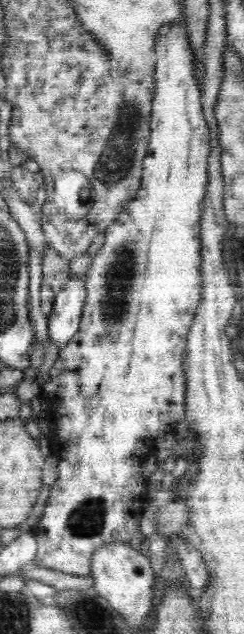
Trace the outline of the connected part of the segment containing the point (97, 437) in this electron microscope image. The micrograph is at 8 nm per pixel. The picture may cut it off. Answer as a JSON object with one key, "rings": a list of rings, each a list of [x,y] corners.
{"rings":[[[184,16],[179,17],[179,21],[165,23],[155,43],[158,61],[153,67],[154,99],[151,108],[150,138],[147,155],[143,161],[141,185],[135,192],[131,203],[128,203],[118,215],[117,221],[114,221],[113,225],[110,225],[104,231],[105,242],[97,251],[84,279],[86,298],[79,329],[69,339],[69,343],[58,353],[58,358],[50,370],[50,380],[45,385],[40,386],[40,393],[38,394],[39,398],[43,398],[47,402],[48,410],[41,411],[41,413],[48,421],[48,426],[51,427],[52,438],[49,447],[51,448],[51,455],[57,457],[59,464],[57,466],[58,478],[50,489],[50,495],[45,502],[45,509],[43,509],[43,516],[31,530],[37,544],[33,564],[70,575],[91,576],[93,553],[106,544],[125,543],[135,547],[137,552],[141,552],[140,546],[144,536],[140,530],[140,519],[146,509],[142,499],[147,493],[145,478],[142,474],[143,462],[150,455],[156,455],[156,437],[161,434],[174,433],[179,420],[186,419],[187,378],[185,378],[185,368],[183,368],[183,357],[185,357],[187,335],[189,335],[189,329],[193,325],[197,307],[201,303],[201,240],[199,239],[201,226],[199,226],[199,223],[201,223],[201,211],[203,211],[203,201],[205,201],[205,193],[207,193],[208,157],[211,155],[211,140],[209,140],[209,126],[202,112],[202,91],[194,74],[195,54],[191,50],[189,40],[187,40]]]}

